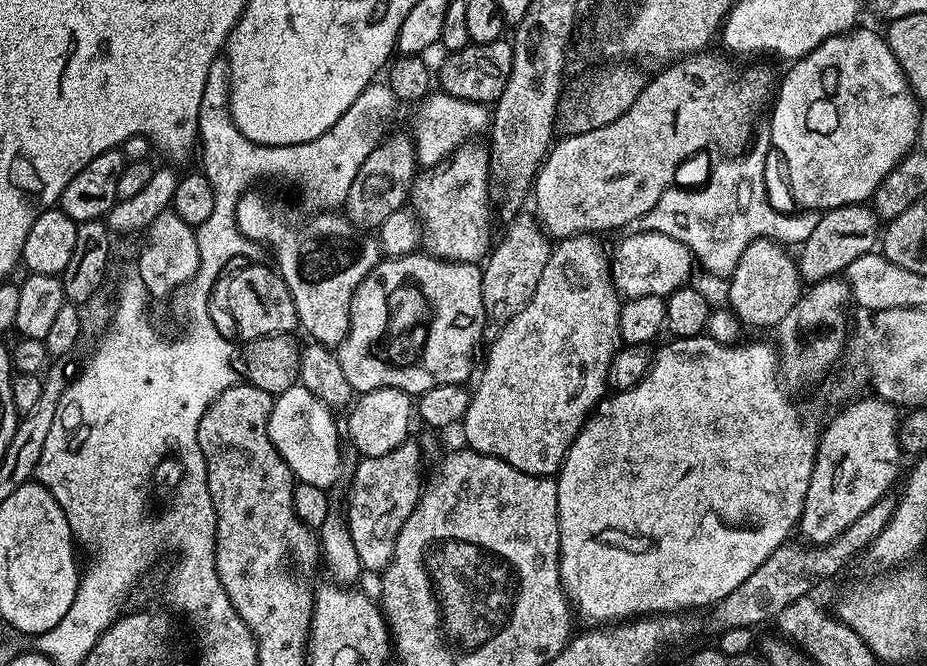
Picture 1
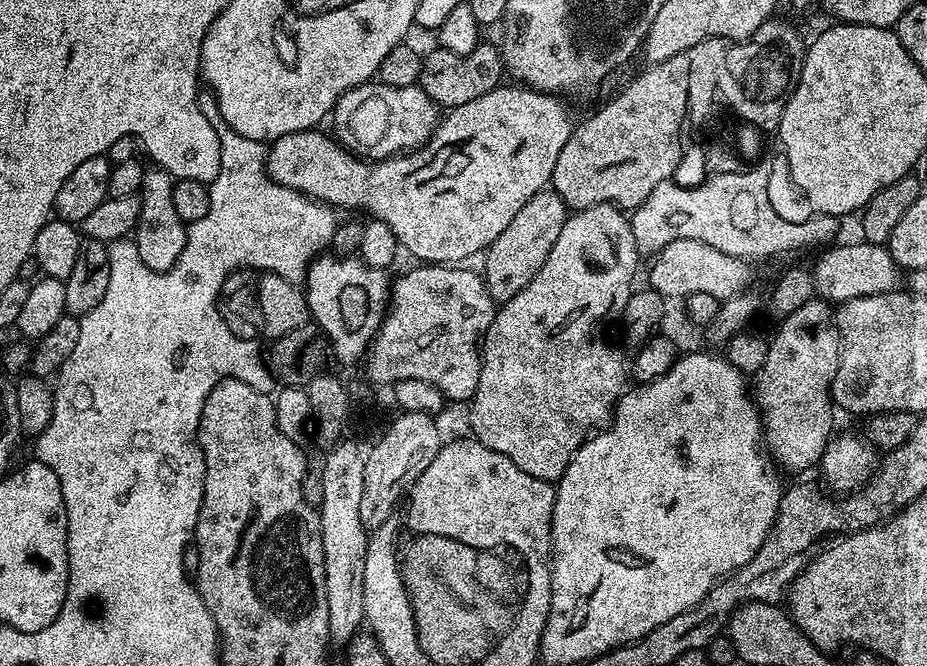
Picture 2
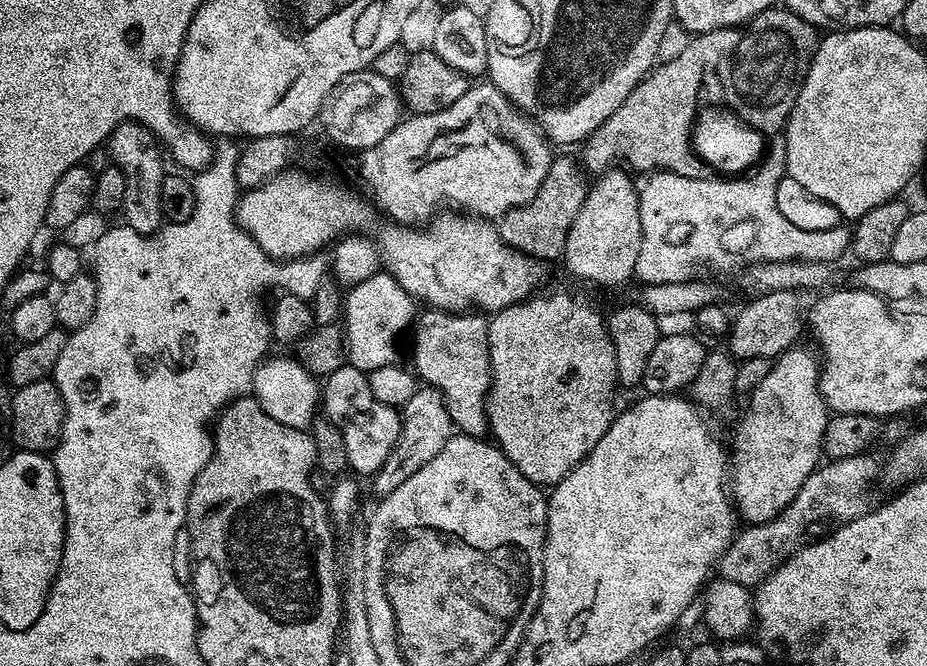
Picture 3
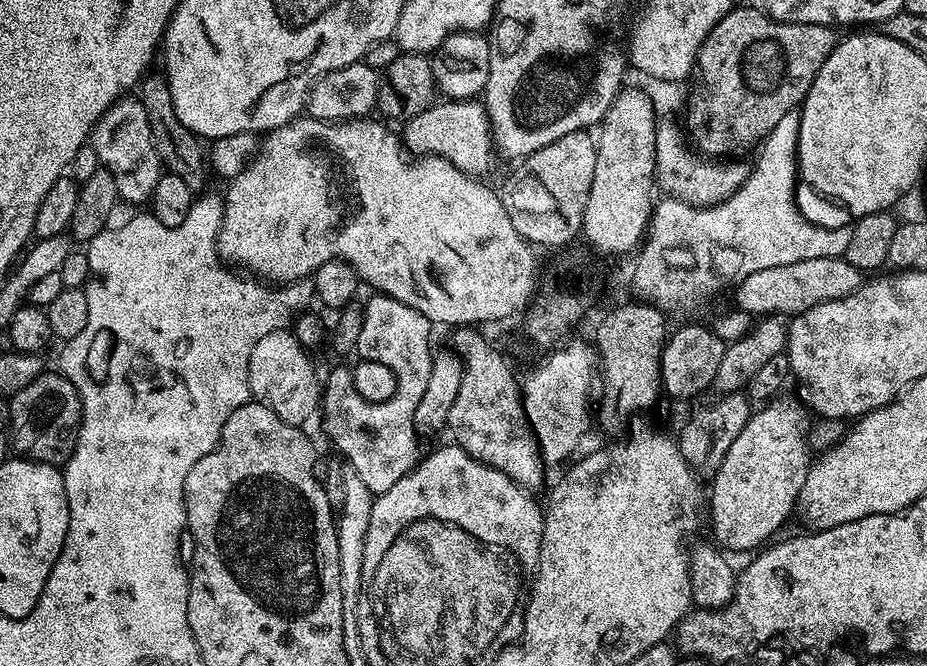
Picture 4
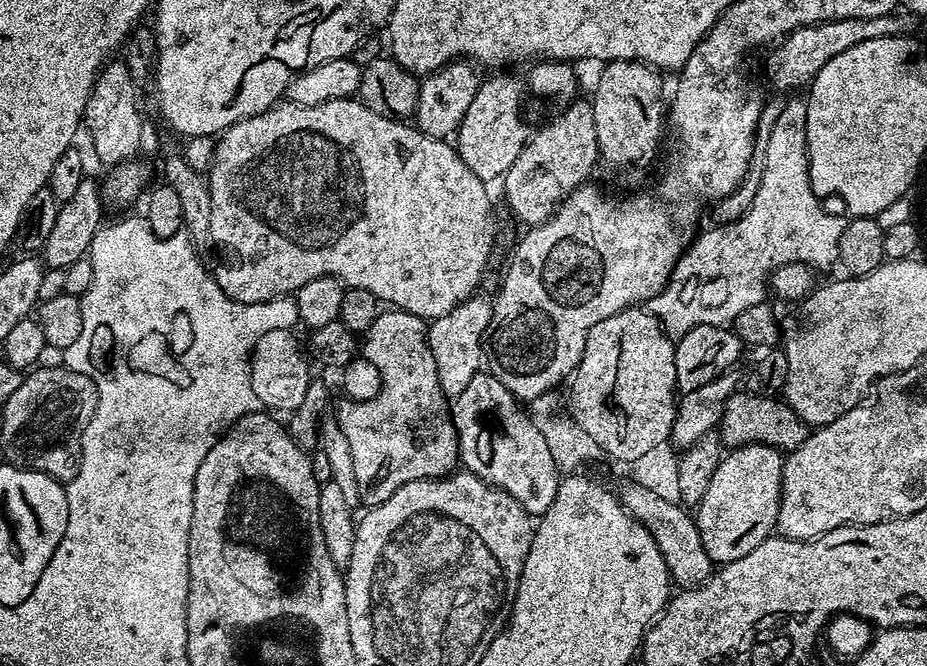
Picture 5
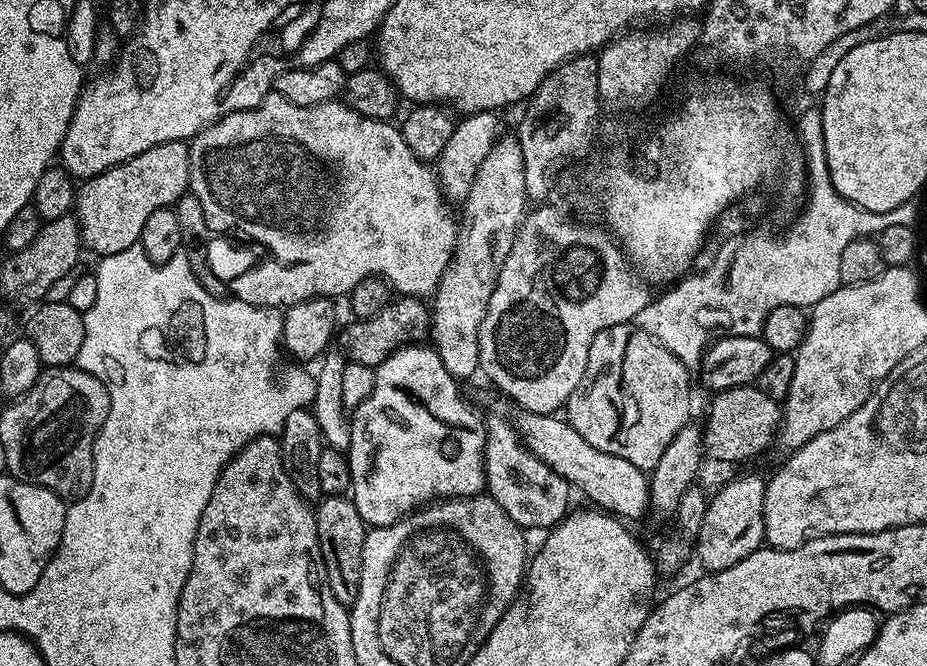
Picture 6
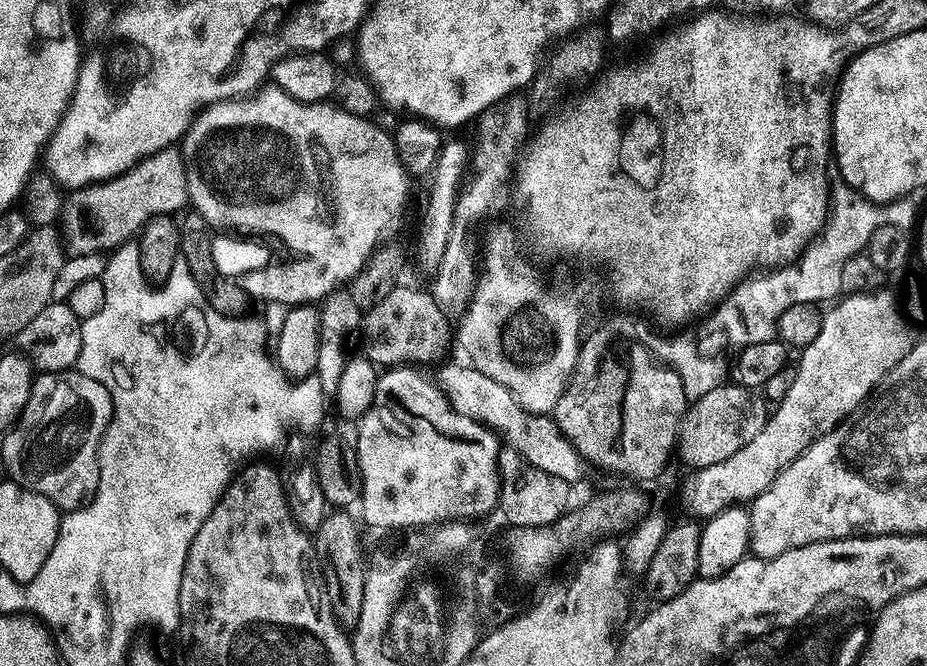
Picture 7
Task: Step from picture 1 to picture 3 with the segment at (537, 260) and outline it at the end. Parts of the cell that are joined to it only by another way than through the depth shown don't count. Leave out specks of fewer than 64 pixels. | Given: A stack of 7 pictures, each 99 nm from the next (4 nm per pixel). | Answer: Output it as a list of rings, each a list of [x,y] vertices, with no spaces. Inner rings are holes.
[[[557,155],[552,161],[546,178],[542,178],[542,186],[535,198],[520,208],[512,208],[509,212],[504,213],[498,227],[500,236],[510,247],[541,262],[549,262],[548,260],[554,259],[555,256],[556,259],[563,257],[564,243],[568,237],[568,231],[570,226],[574,226],[574,218],[578,218],[578,210],[582,210],[582,202],[589,189],[589,185],[584,184],[585,173],[582,171],[581,165],[577,161],[576,164],[568,156]]]

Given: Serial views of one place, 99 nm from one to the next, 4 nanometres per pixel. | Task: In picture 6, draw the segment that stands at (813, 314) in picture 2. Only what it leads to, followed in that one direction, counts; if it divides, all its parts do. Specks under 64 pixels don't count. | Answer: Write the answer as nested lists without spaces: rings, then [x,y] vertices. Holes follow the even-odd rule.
[[[740,476],[724,484],[708,502],[694,545],[694,556],[705,573],[721,572],[754,554],[765,543],[764,490],[765,477]]]

